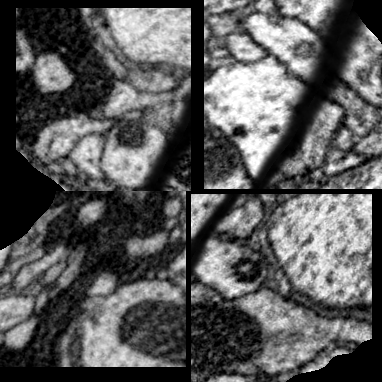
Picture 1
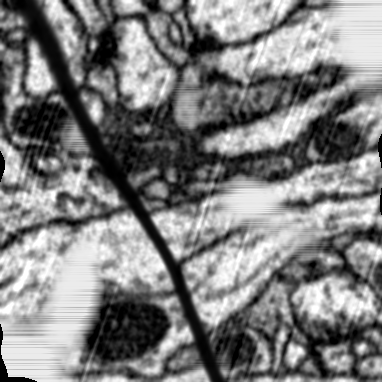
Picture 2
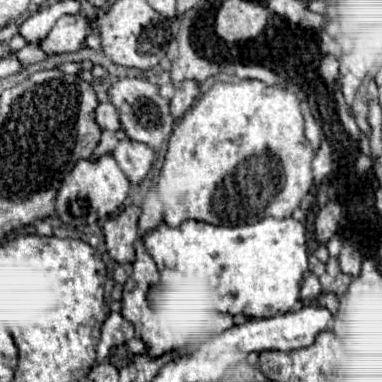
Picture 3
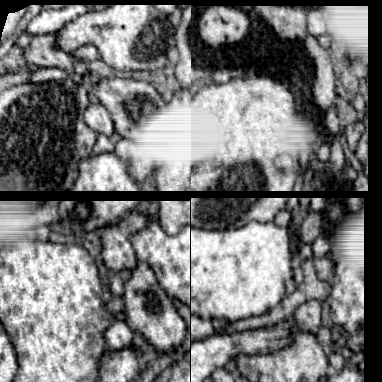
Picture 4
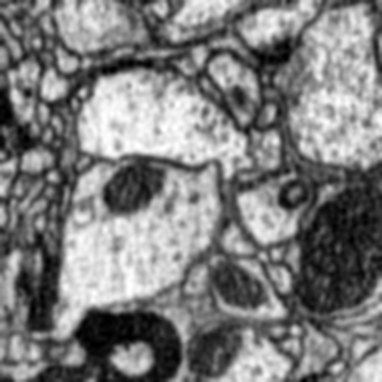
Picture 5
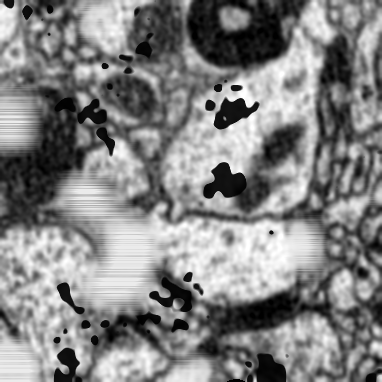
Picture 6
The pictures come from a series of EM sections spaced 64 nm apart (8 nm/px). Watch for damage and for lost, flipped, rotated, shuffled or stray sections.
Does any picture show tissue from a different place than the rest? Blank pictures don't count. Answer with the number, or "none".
2

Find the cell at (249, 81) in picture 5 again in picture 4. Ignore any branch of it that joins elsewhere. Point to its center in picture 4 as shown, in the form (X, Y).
(148, 309)

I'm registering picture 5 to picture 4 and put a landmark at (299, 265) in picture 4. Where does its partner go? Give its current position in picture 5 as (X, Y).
(71, 113)

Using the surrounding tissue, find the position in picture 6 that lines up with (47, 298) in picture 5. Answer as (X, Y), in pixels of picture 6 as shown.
(325, 72)

